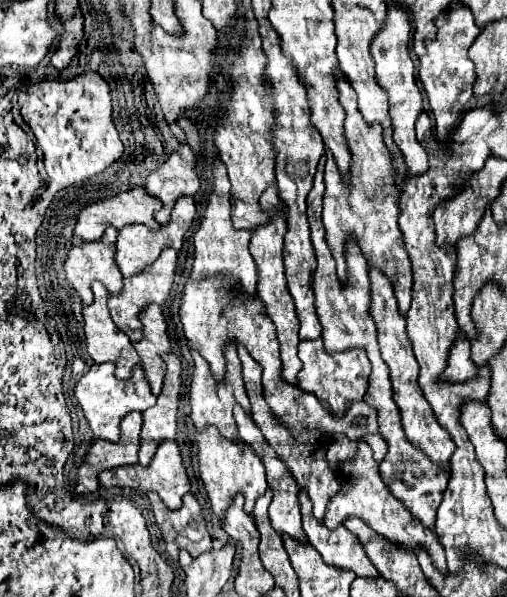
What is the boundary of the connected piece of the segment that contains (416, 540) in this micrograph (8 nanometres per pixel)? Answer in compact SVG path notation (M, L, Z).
M360 441L358 445L358 455L352 463L344 463L342 467L338 467L338 471L334 471L336 479L340 481L340 491L336 497L330 499L328 509L326 509L326 517L324 517L324 525L328 529L336 529L338 525L342 525L348 517L358 517L362 519L372 531L376 531L378 535L382 535L384 539L388 539L390 543L402 547L402 549L416 549L422 547L426 549L426 553L432 559L432 565L440 571L440 573L448 573L446 567L446 559L444 559L444 549L438 541L438 535L424 529L424 525L390 493L390 489L384 485L380 471L378 471L378 463L372 457L372 449Z

